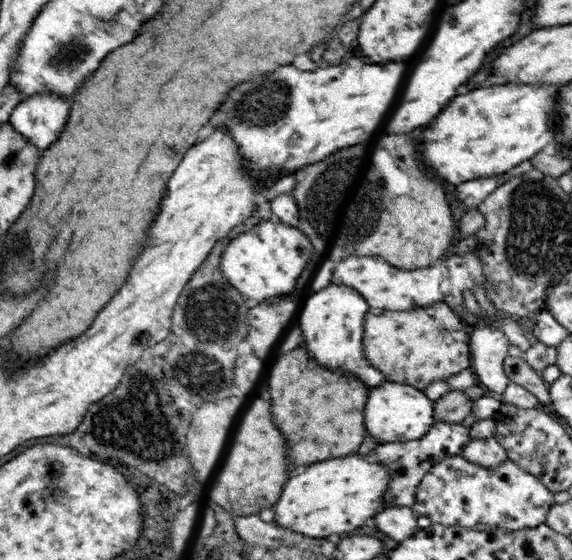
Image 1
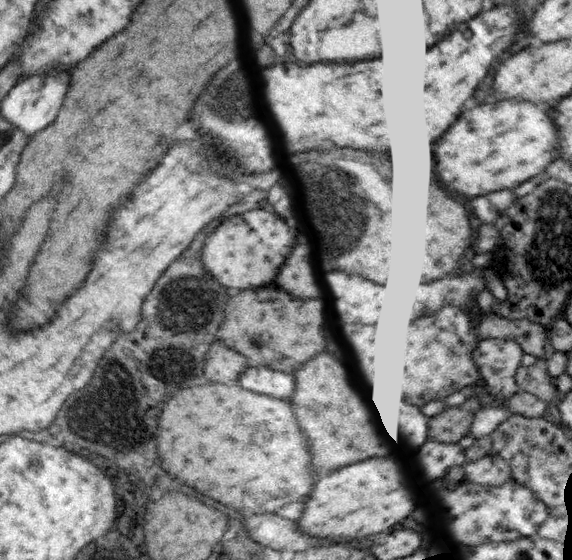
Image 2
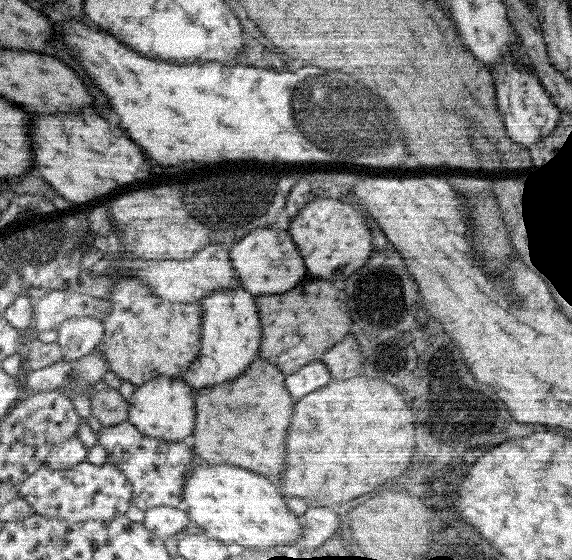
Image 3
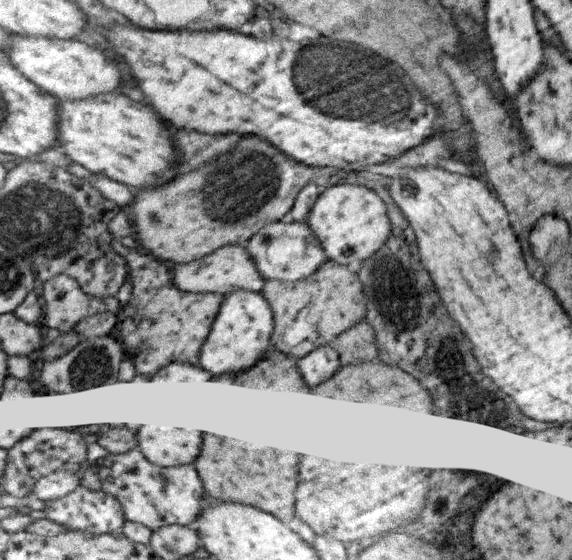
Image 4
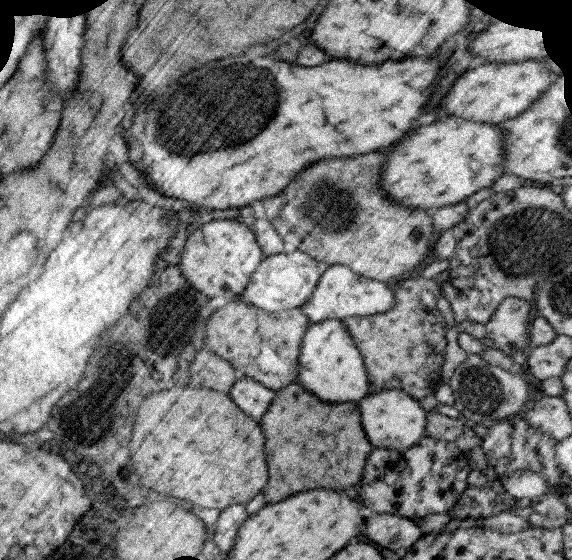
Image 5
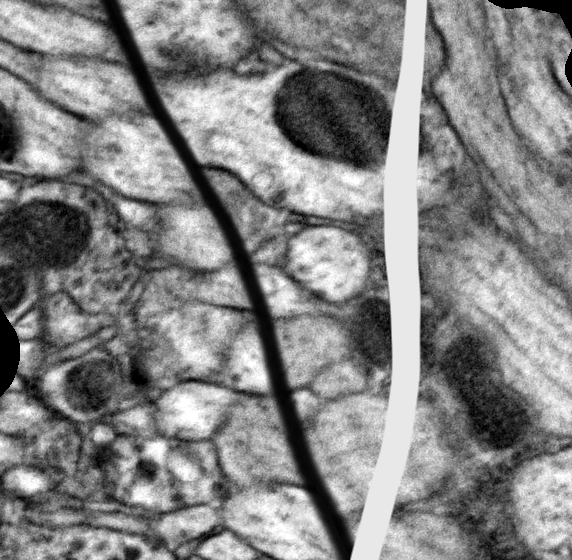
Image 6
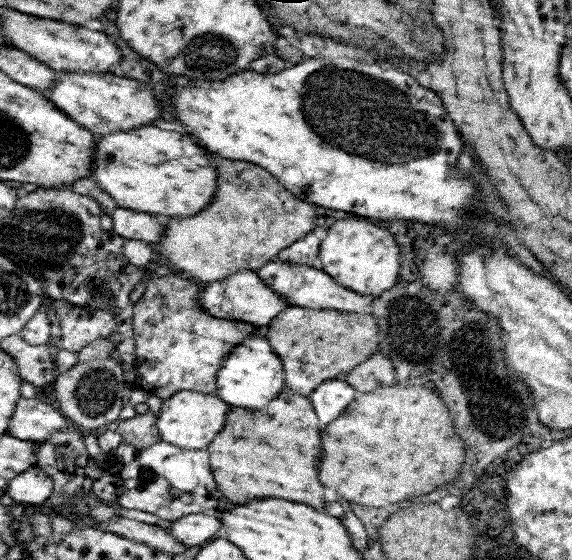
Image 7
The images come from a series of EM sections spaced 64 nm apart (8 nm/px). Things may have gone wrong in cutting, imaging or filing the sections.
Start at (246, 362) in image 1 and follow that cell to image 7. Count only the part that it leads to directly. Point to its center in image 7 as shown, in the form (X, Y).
(376, 372)

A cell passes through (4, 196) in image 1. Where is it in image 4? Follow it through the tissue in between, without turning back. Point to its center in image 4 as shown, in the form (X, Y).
(562, 117)

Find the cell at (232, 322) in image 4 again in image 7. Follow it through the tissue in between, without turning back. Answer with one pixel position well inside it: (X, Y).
(251, 376)

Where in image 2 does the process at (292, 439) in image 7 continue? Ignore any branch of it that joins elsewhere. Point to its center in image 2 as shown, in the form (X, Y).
(356, 417)

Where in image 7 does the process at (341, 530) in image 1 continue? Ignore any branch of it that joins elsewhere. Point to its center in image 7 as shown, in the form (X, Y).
(287, 539)

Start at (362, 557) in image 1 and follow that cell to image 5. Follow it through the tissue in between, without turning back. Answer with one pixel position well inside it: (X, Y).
(356, 558)

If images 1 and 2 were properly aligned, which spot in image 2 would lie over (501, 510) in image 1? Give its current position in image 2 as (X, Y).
(495, 523)

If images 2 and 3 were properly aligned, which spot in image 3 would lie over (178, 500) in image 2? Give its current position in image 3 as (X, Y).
(388, 494)

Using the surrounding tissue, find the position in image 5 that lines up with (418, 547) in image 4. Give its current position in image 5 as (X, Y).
(149, 513)

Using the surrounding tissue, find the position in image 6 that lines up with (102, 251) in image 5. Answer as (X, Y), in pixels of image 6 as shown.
(477, 258)

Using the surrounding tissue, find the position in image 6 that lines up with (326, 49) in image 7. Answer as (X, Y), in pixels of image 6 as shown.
(307, 52)

